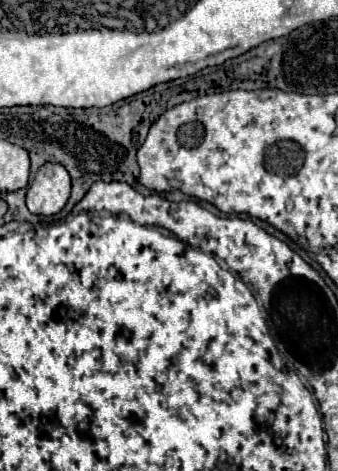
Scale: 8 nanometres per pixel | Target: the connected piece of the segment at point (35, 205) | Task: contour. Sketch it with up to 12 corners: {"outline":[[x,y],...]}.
{"outline":[[44,164],[26,194],[32,214],[58,214],[70,198],[62,164]]}

